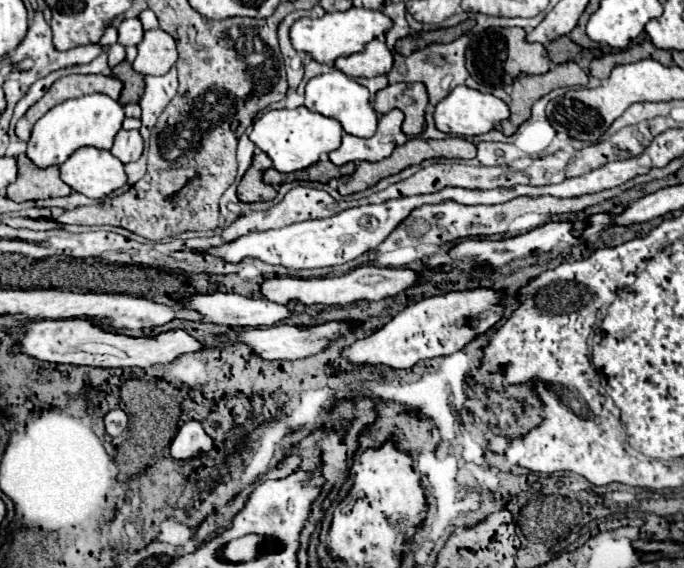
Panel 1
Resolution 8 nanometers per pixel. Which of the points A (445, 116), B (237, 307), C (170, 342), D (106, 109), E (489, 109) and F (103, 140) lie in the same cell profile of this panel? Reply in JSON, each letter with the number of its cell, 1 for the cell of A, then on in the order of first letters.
{"A":1,"B":2,"C":3,"D":4,"E":1,"F":4}

